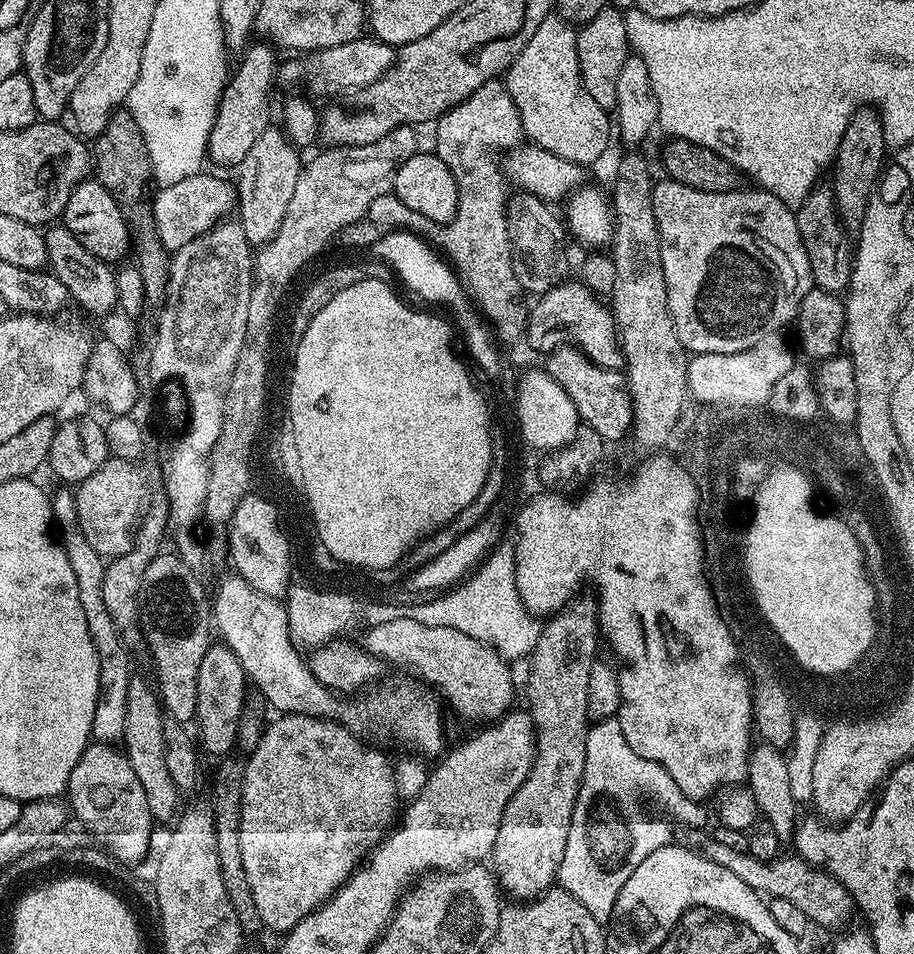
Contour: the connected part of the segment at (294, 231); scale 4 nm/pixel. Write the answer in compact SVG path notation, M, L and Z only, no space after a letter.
M412 126L395 128L390 134L384 135L378 142L367 143L366 146L354 147L327 147L323 149L309 165L301 171L298 178L298 186L294 195L290 198L290 204L286 206L286 215L279 226L278 234L270 242L261 245L261 248L253 257L253 286L250 300L260 300L264 304L264 312L272 312L276 298L284 286L284 282L290 278L290 274L306 260L312 259L312 254L320 256L324 248L335 239L343 226L363 219L369 210L370 203L392 192L394 178L407 158L418 151L420 144L416 138L417 129Z

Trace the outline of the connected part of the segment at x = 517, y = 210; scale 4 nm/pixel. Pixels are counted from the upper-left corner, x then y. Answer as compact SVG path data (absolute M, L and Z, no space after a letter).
M523 190L517 191L508 201L508 233L512 243L512 261L514 274L518 274L518 282L524 287L525 293L543 294L555 288L556 285L565 283L568 272L568 260L564 257L564 236L566 237L566 224L551 212L545 201L532 196Z

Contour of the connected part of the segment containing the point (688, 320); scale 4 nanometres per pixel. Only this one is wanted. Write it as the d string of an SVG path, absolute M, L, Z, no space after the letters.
M661 179L652 189L654 202L654 218L658 224L660 235L660 250L662 256L662 274L666 280L666 302L674 322L674 330L682 342L682 346L689 354L734 354L762 342L762 338L777 335L781 330L793 323L796 311L800 308L802 298L814 287L812 283L812 267L810 258L806 254L806 246L798 232L798 222L795 211L787 208L774 194L763 190L756 192L707 192L694 190L677 180Z

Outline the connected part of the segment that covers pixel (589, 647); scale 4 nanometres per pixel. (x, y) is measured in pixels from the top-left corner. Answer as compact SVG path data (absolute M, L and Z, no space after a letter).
M580 594L568 607L555 613L541 627L528 664L528 704L532 726L536 729L536 757L529 776L509 800L502 814L498 838L494 841L490 864L505 897L516 902L527 902L543 896L557 883L562 866L562 854L566 854L566 838L570 838L570 822L574 818L574 806L582 786L586 770L586 738L590 721L586 710L586 689L590 682L590 670L598 659L596 639L601 639L598 604L591 595Z

